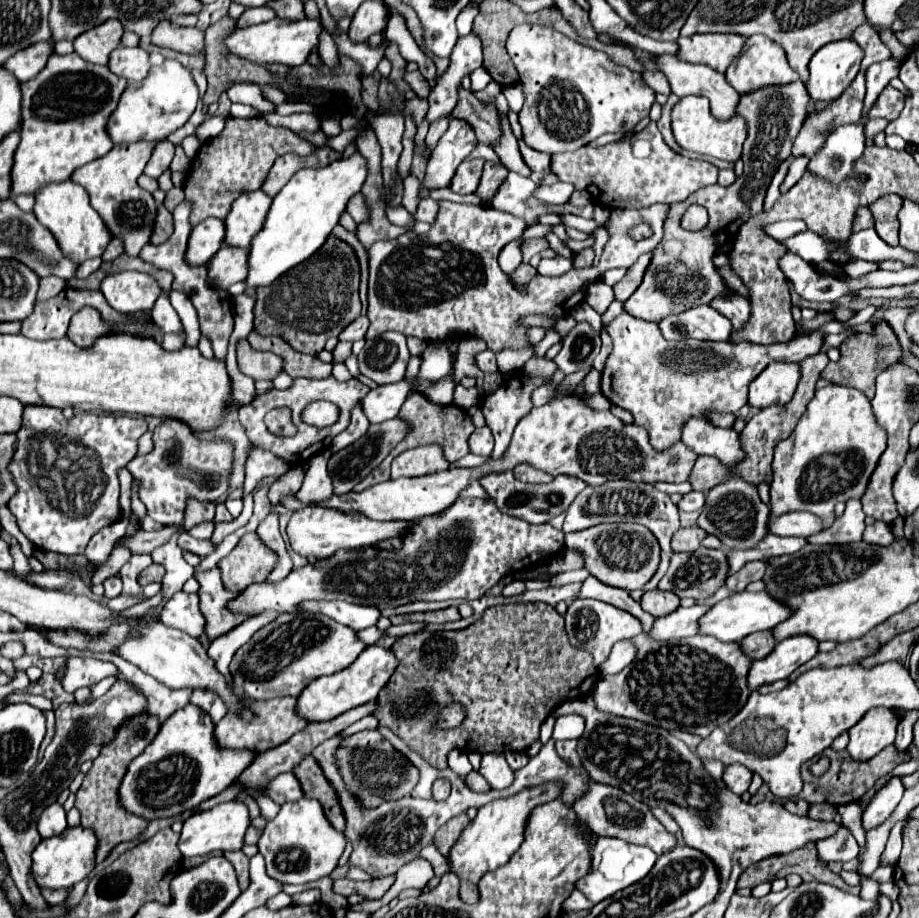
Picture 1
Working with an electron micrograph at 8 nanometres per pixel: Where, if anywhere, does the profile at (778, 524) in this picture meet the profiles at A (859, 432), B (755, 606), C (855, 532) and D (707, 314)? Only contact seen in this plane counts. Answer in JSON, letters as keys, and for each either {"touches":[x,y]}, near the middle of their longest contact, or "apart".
{"A":{"touches":[801,510]},"B":"apart","C":{"touches":[817,533]},"D":"apart"}

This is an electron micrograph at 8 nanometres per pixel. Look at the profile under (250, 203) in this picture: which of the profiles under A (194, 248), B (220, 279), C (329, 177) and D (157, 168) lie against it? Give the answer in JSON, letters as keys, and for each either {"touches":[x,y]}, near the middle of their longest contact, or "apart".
{"A":{"touches":[224,232]},"B":{"touches":[235,248]},"C":{"touches":[262,224]},"D":"apart"}

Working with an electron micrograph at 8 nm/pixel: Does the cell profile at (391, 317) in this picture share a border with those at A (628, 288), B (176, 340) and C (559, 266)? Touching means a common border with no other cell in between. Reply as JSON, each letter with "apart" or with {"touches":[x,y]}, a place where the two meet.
{"A":{"touches":[637,258]},"B":"apart","C":{"touches":[556,275]}}

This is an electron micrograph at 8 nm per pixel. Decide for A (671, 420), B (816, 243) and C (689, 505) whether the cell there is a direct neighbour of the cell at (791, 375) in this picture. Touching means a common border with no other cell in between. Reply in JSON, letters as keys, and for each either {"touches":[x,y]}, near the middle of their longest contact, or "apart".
{"A":{"touches":[763,370]},"B":"apart","C":"apart"}

